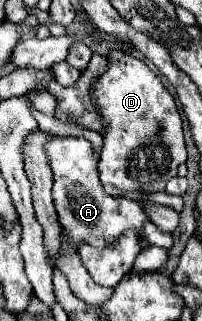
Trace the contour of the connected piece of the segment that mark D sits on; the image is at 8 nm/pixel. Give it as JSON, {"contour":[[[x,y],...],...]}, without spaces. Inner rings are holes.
{"contour":[[[114,49],[108,55],[108,71],[92,83],[92,95],[100,115],[108,121],[104,147],[98,163],[100,181],[110,183],[120,191],[140,191],[140,193],[164,191],[166,181],[176,175],[178,165],[186,163],[186,145],[182,133],[182,119],[176,109],[176,103],[168,93],[168,89],[158,79],[158,75],[150,71],[144,61]]]}

